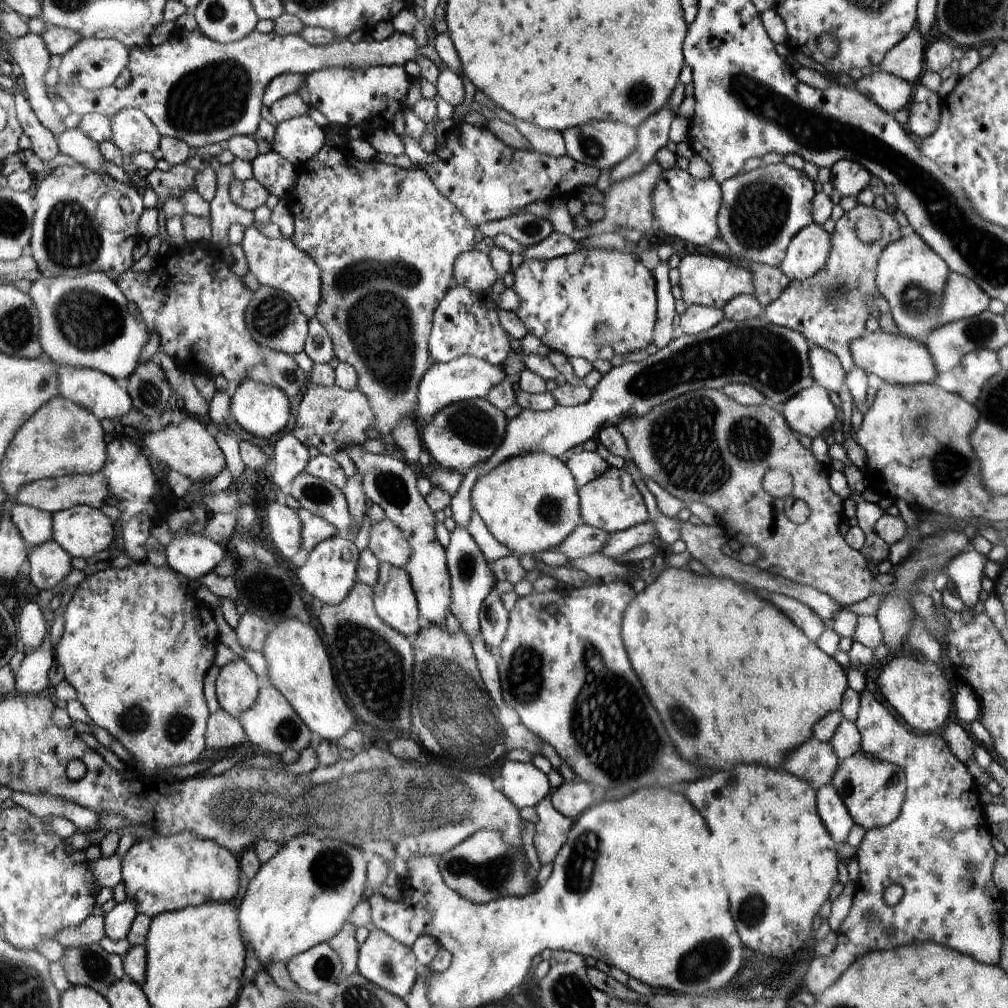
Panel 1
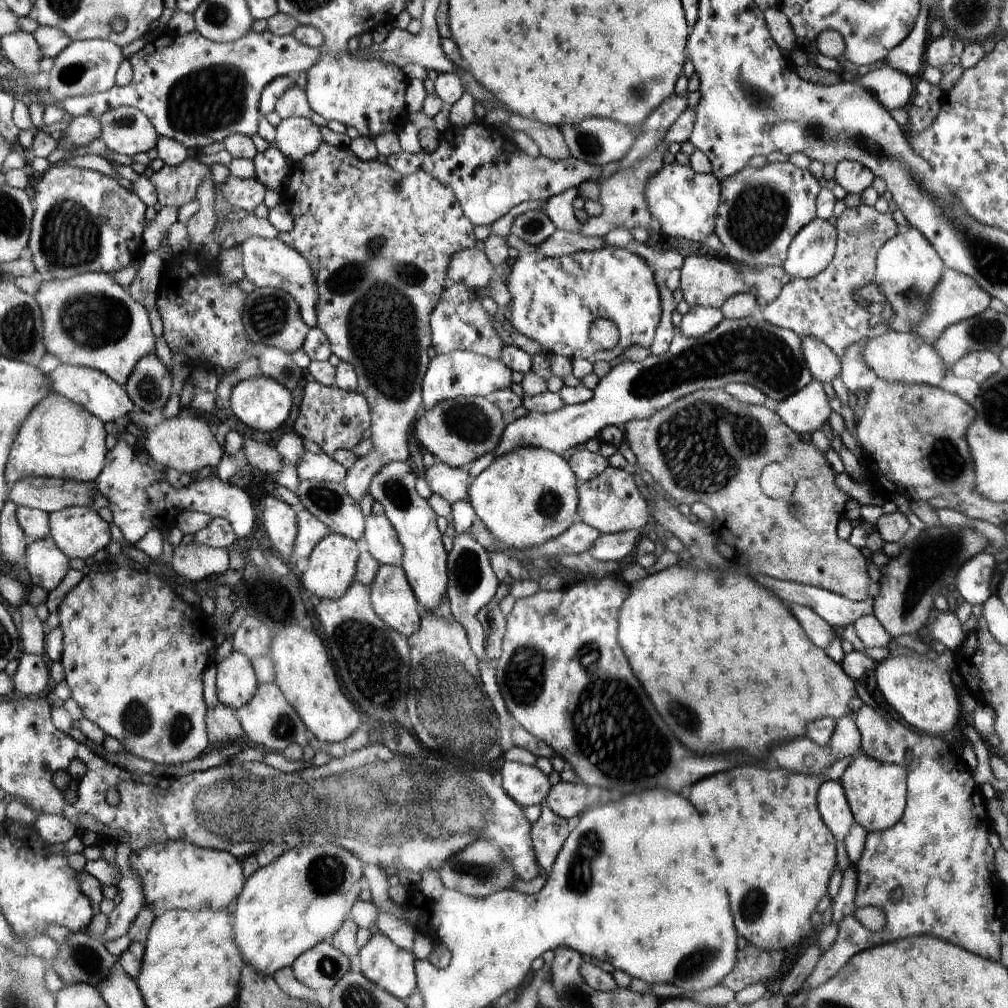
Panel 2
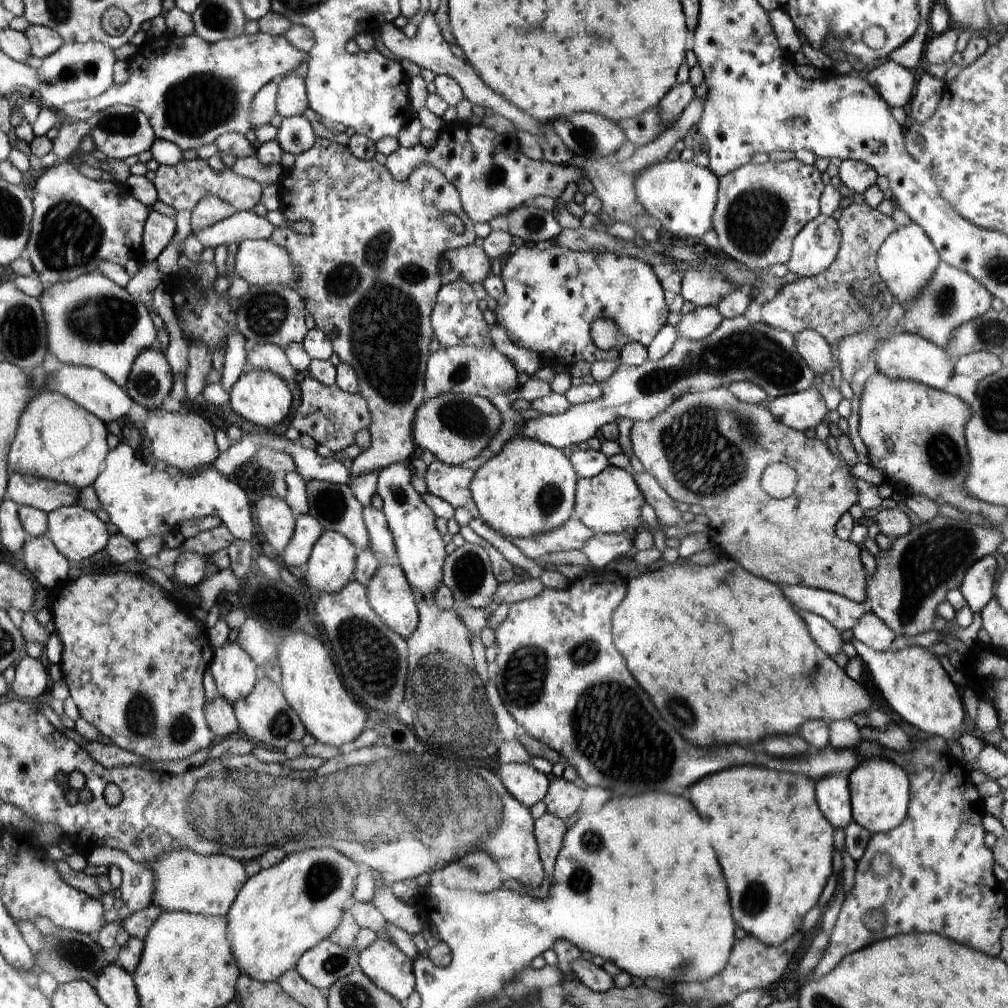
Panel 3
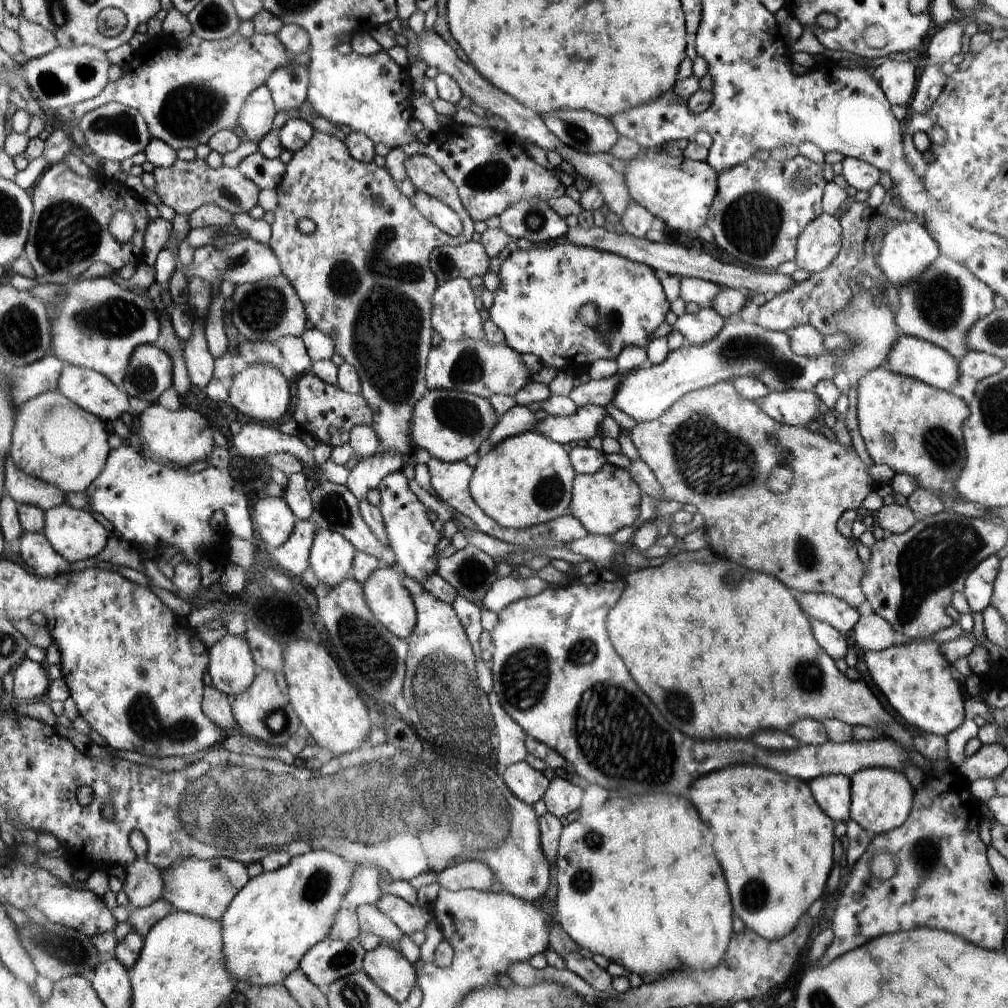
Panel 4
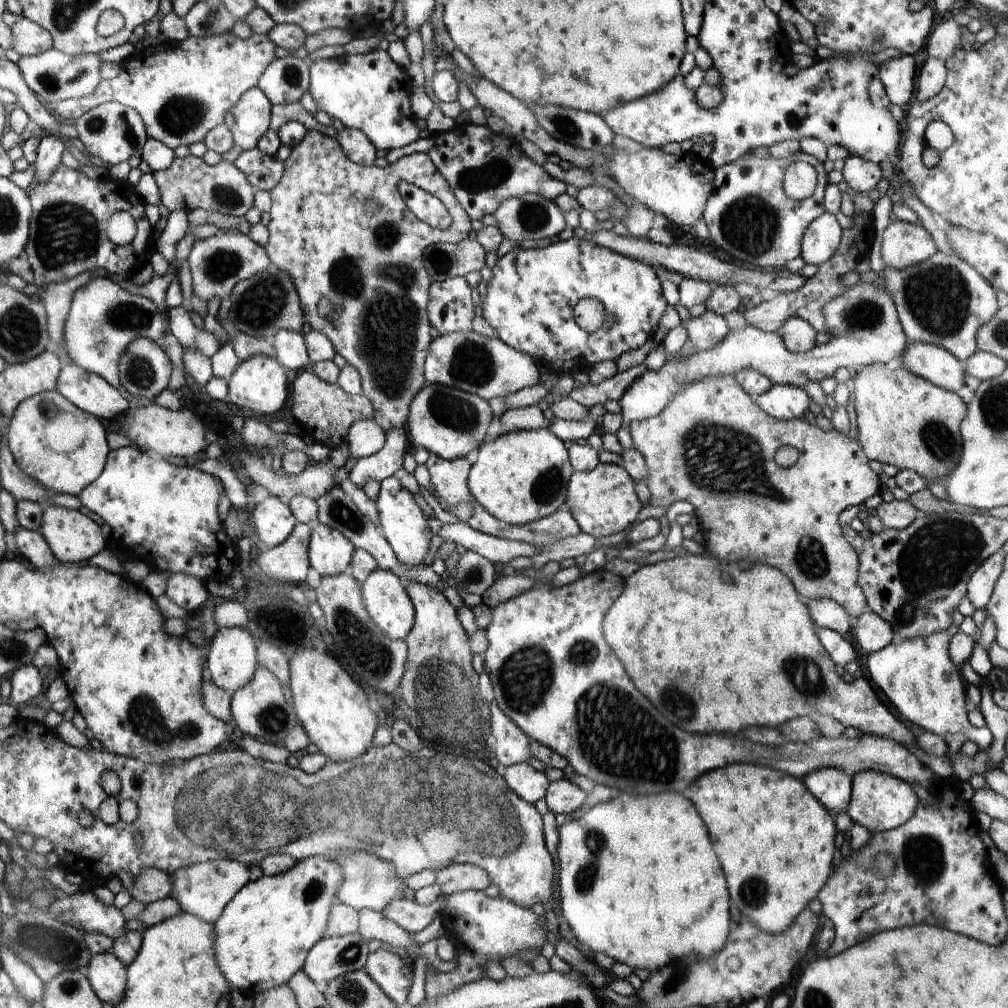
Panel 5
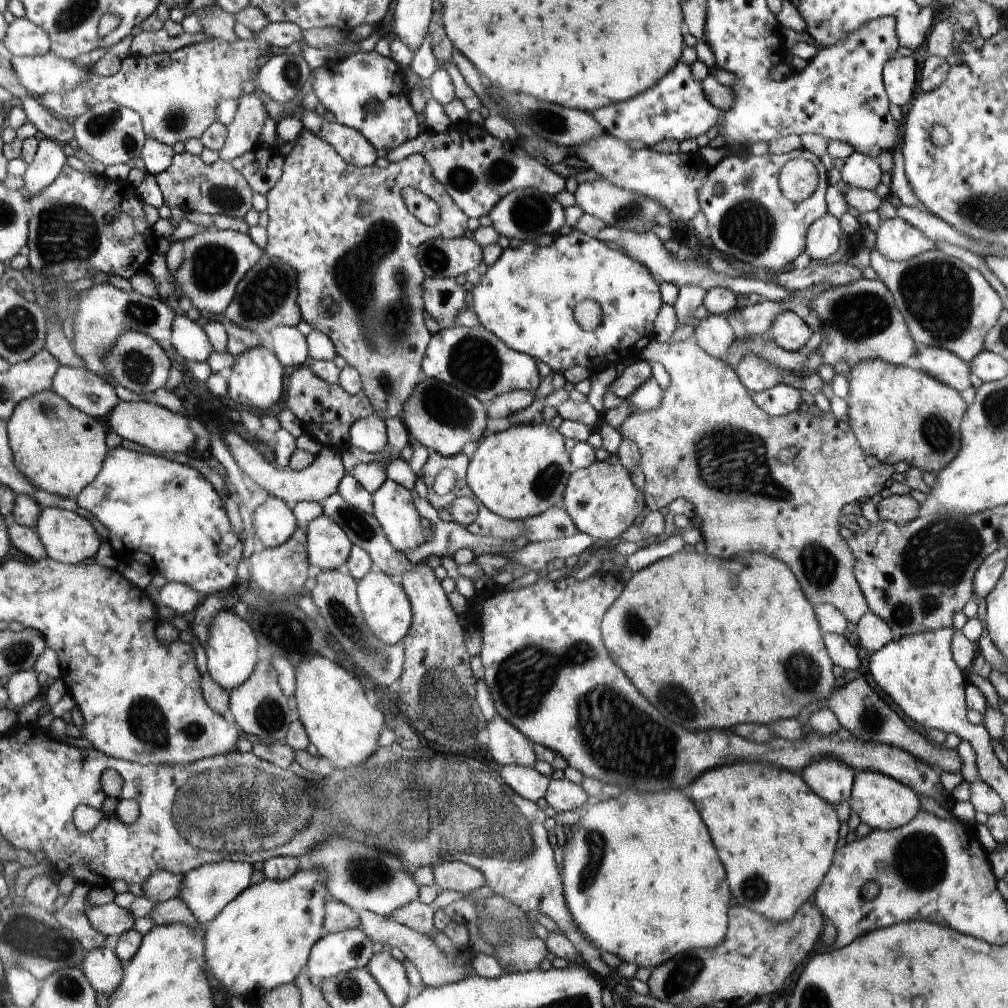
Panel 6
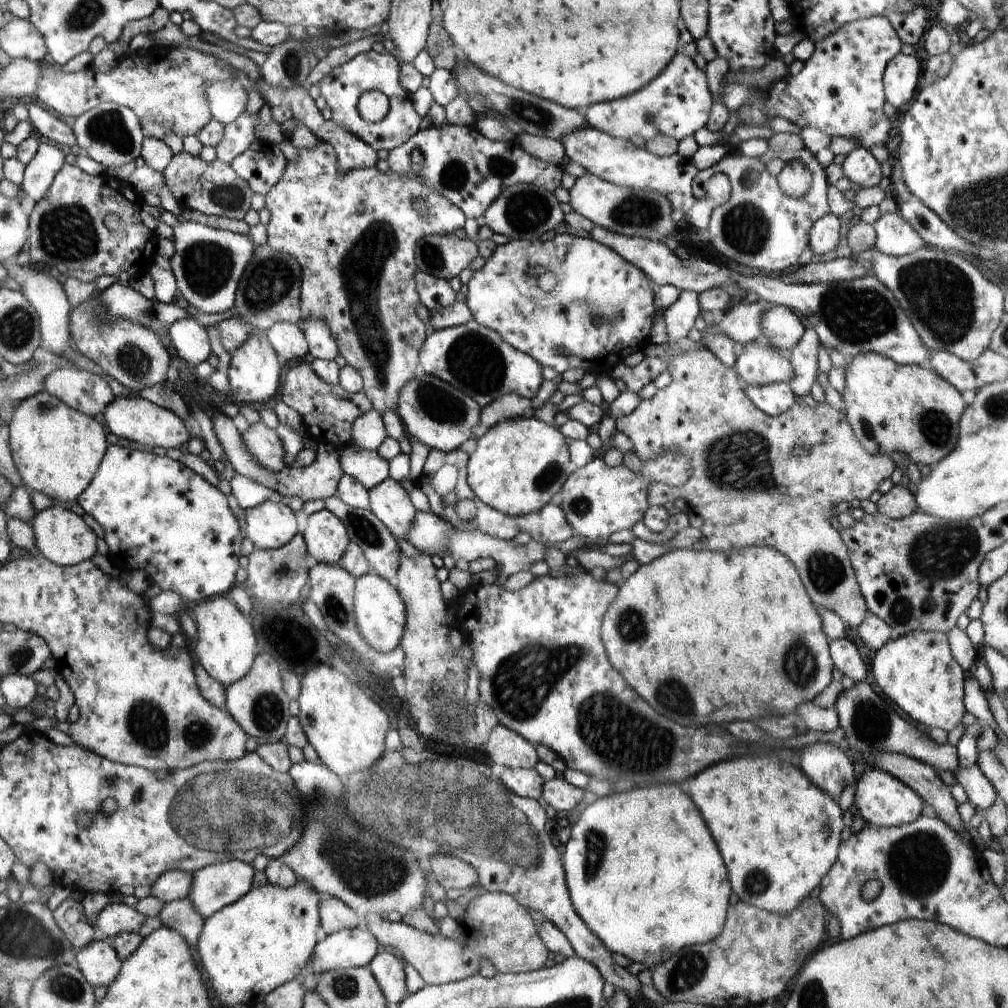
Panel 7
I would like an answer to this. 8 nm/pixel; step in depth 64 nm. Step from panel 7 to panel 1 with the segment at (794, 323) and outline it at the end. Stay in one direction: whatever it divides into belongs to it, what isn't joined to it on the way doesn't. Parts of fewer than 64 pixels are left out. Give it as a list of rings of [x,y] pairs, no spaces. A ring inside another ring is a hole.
[[[812,344],[808,346],[810,368],[815,382],[828,392],[838,392],[845,388],[846,374],[838,358],[821,346]]]

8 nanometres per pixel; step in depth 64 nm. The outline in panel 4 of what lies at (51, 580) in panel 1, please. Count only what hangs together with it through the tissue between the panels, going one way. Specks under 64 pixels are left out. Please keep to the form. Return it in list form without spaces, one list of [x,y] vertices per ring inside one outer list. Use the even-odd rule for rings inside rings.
[[[24,531],[20,540],[17,540],[15,548],[20,551],[20,556],[34,570],[38,578],[56,578],[58,574],[70,571],[70,563],[56,554],[43,532]]]

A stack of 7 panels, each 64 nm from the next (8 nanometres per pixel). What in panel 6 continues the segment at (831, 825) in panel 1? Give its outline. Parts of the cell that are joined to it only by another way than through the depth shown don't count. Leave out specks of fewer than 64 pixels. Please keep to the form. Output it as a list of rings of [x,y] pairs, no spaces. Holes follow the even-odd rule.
[[[834,758],[812,760],[800,771],[804,782],[830,806],[849,802],[855,772]]]

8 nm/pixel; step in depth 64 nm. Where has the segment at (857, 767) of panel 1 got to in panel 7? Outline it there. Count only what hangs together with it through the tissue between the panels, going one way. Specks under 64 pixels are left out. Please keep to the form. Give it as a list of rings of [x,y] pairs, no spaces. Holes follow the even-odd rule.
[[[871,768],[860,773],[856,790],[854,790],[853,806],[853,810],[862,816],[866,824],[879,827],[899,827],[915,822],[921,816],[924,800],[905,782],[894,778],[888,772]]]

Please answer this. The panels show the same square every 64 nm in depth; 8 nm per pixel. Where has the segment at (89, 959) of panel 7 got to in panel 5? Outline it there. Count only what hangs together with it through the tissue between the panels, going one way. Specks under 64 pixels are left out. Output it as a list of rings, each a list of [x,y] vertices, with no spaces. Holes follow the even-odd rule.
[[[112,952],[92,955],[83,972],[102,1002],[112,1006],[120,1004],[126,990],[127,974],[125,966]]]

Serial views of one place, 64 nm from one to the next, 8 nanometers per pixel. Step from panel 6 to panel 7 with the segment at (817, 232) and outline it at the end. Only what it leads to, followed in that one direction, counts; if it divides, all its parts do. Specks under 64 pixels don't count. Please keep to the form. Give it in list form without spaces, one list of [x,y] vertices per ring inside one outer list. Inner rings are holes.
[[[828,213],[819,218],[810,228],[808,248],[823,258],[832,257],[840,240],[840,218]]]

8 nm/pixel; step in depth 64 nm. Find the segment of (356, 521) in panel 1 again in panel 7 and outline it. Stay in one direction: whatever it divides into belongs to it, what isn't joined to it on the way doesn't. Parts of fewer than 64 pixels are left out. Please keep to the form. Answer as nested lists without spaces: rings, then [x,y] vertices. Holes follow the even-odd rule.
[[[319,141],[313,148],[301,148],[297,149],[298,162],[292,164],[287,162],[286,168],[284,168],[284,174],[280,178],[280,182],[268,192],[265,196],[265,207],[270,210],[271,218],[267,225],[267,243],[272,250],[276,252],[285,252],[288,256],[292,256],[298,264],[300,264],[300,270],[302,270],[302,286],[300,286],[300,310],[301,318],[320,318],[320,320],[326,320],[334,340],[336,340],[337,349],[340,354],[345,358],[347,365],[355,368],[360,376],[363,378],[363,391],[368,397],[368,400],[372,403],[373,409],[380,414],[384,412],[398,412],[398,392],[402,386],[406,386],[412,378],[416,378],[416,367],[419,362],[420,348],[424,344],[424,340],[428,338],[429,332],[427,327],[422,323],[416,308],[421,303],[420,296],[416,292],[416,286],[414,286],[414,274],[418,272],[416,260],[415,260],[415,248],[416,242],[424,236],[452,236],[452,233],[458,229],[464,228],[464,221],[467,216],[456,205],[448,202],[440,192],[436,192],[434,188],[426,186],[418,172],[422,170],[423,158],[419,155],[413,155],[410,158],[408,176],[398,176],[394,174],[392,170],[382,172],[378,168],[368,169],[352,169],[348,172],[342,172],[338,168],[338,158],[335,150],[324,141]],[[412,198],[416,200],[422,200],[426,204],[426,210],[428,214],[422,216],[416,208],[414,208],[414,202]]]

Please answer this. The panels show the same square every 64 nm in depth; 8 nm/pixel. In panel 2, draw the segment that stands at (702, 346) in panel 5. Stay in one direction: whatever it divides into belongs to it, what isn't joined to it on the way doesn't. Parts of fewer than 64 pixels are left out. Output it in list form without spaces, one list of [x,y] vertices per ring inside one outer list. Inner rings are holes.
[[[692,306],[684,314],[680,324],[680,332],[688,338],[704,336],[706,332],[716,328],[722,322],[723,314],[714,307]]]

